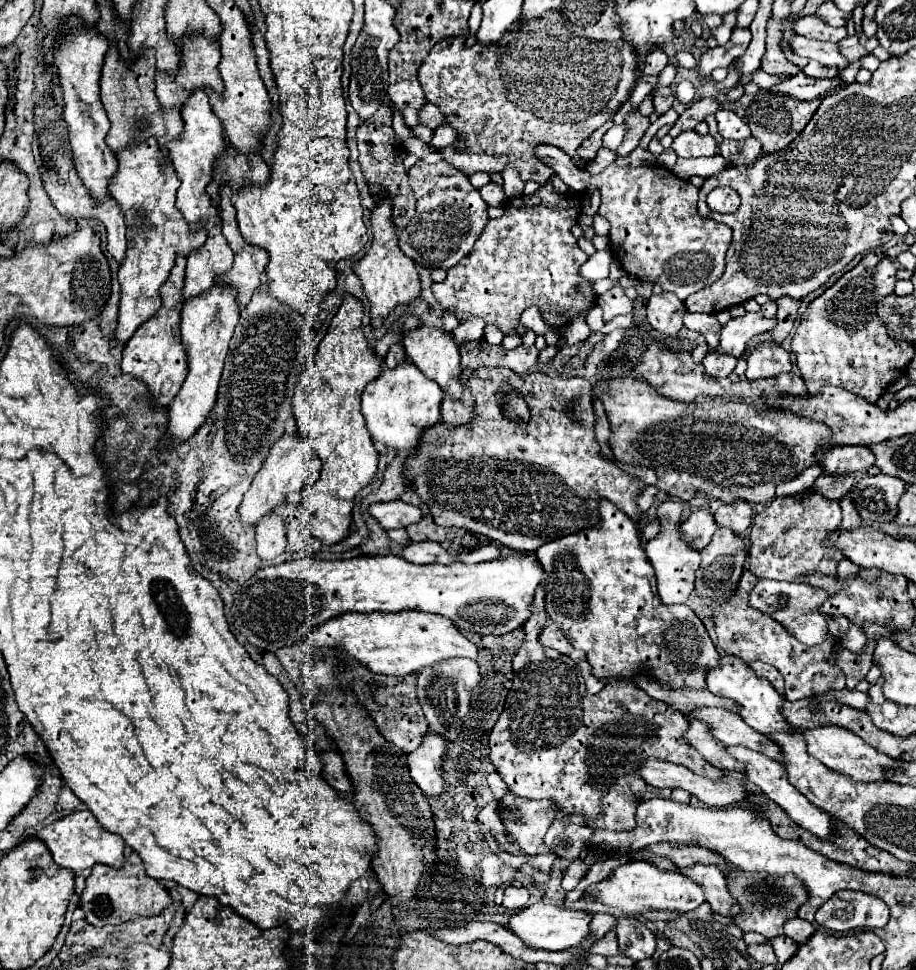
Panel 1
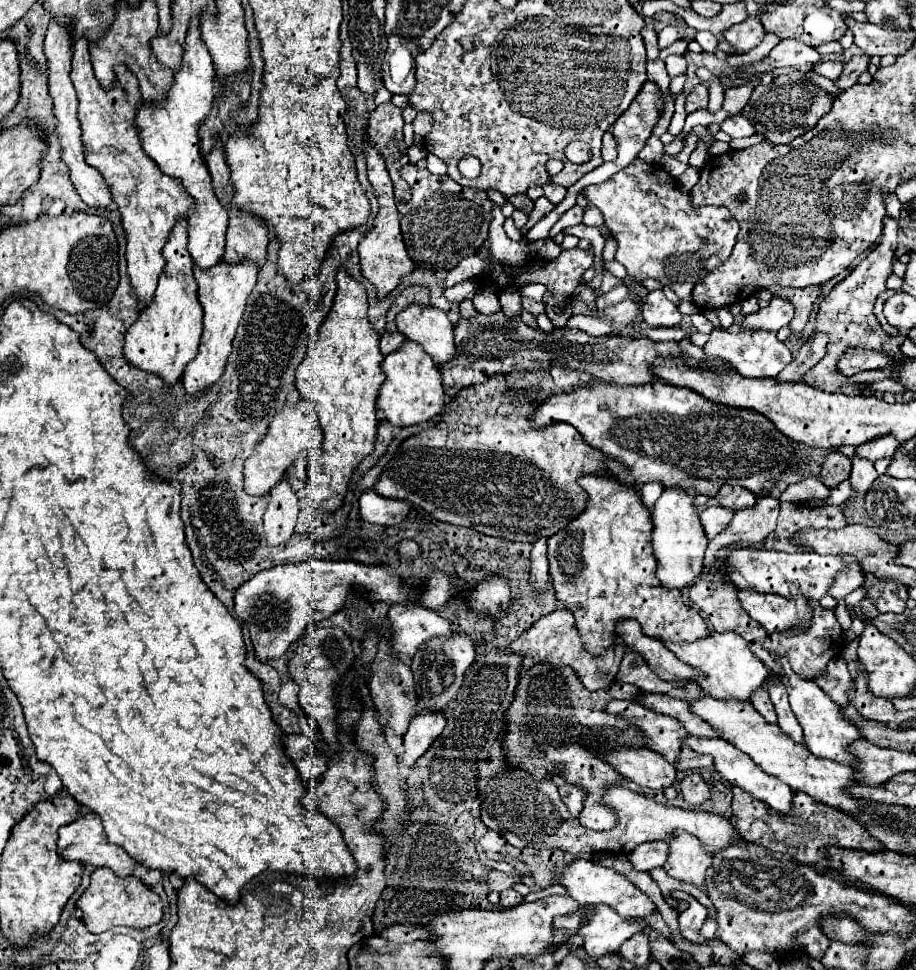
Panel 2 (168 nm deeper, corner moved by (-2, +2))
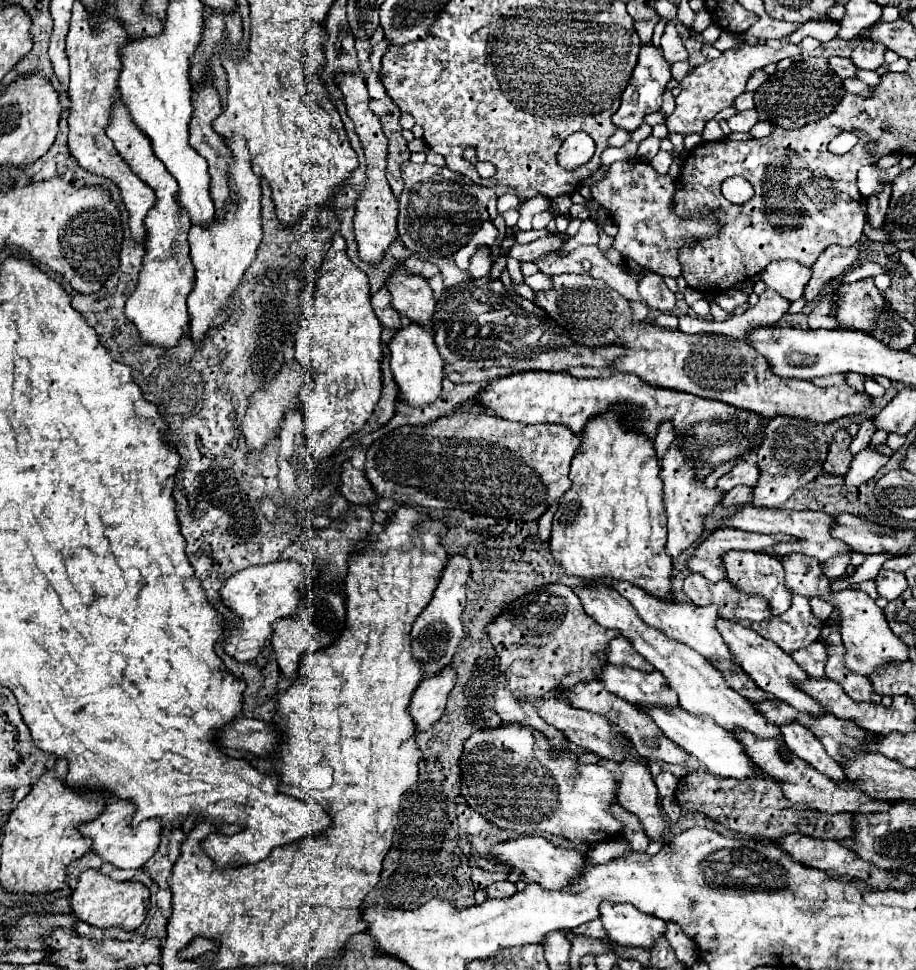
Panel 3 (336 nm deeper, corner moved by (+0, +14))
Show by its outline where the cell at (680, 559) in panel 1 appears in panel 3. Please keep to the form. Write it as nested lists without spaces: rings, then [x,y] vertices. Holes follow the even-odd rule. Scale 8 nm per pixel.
[[[672,442],[668,454],[662,458],[662,470],[660,478],[664,482],[664,506],[668,514],[668,542],[666,542],[666,554],[676,560],[682,552],[692,548],[704,534],[706,530],[706,518],[712,514],[712,510],[720,502],[720,492],[718,490],[708,490],[704,488],[702,482],[694,480],[694,468],[692,464],[684,458],[684,454],[678,450],[678,444]]]

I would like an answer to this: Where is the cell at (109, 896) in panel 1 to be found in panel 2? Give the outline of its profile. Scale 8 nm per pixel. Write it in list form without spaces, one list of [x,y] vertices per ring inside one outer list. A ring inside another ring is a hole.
[[[98,868],[92,874],[90,886],[78,898],[76,906],[82,910],[82,922],[92,934],[100,934],[110,930],[112,926],[130,926],[136,930],[148,928],[162,920],[162,902],[160,896],[154,894],[146,884],[138,878],[118,878],[110,868]]]

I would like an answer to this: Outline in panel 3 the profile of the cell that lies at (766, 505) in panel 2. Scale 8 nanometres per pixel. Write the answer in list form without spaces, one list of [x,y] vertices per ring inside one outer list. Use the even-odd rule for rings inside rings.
[[[778,416],[768,420],[768,426],[764,430],[764,442],[760,444],[756,454],[760,478],[752,490],[752,504],[764,508],[780,508],[780,504],[784,504],[798,488],[806,486],[822,472],[822,462],[828,454],[828,442],[822,426],[808,420]]]

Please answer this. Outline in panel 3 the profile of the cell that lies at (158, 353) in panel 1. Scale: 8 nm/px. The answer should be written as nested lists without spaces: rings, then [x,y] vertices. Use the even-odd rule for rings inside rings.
[[[116,100],[110,126],[106,128],[106,134],[112,138],[118,154],[130,164],[130,168],[154,188],[156,192],[156,206],[146,216],[146,256],[144,266],[140,272],[140,282],[134,294],[126,300],[126,318],[136,326],[138,336],[146,344],[172,348],[178,344],[178,340],[184,336],[184,328],[188,324],[188,310],[186,310],[186,298],[194,288],[194,266],[190,264],[190,252],[188,252],[188,230],[190,230],[190,218],[188,212],[178,204],[178,184],[170,176],[170,172],[164,168],[164,164],[154,156],[150,140],[138,132],[136,124],[132,122],[126,106],[122,100]]]

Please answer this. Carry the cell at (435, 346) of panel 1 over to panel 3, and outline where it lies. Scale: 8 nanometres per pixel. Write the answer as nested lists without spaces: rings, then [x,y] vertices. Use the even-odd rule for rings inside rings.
[[[396,266],[392,276],[386,282],[386,288],[392,294],[392,308],[414,324],[422,324],[426,328],[434,328],[434,308],[436,300],[428,280],[420,276],[412,276],[404,270],[404,266]]]

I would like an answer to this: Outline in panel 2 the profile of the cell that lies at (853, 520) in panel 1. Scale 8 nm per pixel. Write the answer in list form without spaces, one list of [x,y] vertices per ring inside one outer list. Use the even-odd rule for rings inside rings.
[[[852,458],[852,474],[850,474],[850,482],[854,486],[854,496],[856,498],[860,492],[866,492],[872,482],[878,478],[878,472],[874,470],[874,464],[866,458]]]

